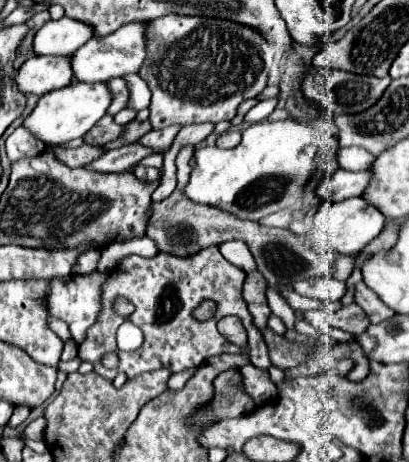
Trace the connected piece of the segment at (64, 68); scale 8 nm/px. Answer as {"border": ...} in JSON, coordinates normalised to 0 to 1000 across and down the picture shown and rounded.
{"border":[[[81,121],[42,156],[42,186],[90,208],[159,190],[174,173],[174,121]]]}

